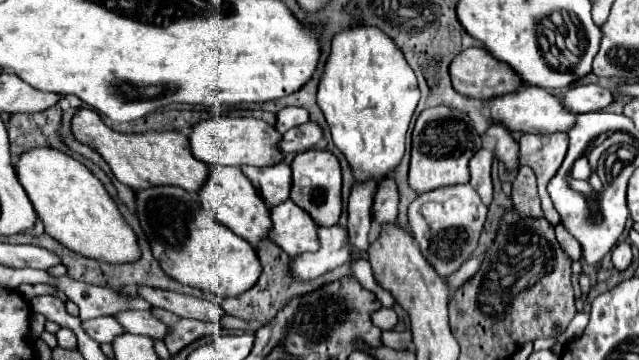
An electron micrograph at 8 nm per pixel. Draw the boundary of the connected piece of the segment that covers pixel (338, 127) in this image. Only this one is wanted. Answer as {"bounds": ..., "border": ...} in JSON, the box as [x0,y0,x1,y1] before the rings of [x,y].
{"bounds":[318,26,420,182],"border":[[[364,26],[334,36],[332,52],[318,86],[318,106],[328,122],[332,142],[346,156],[356,182],[380,182],[394,174],[404,156],[404,138],[418,100],[420,90],[416,84],[416,76],[408,62],[402,58],[400,48],[390,38],[386,38],[386,34],[372,26]]]}

